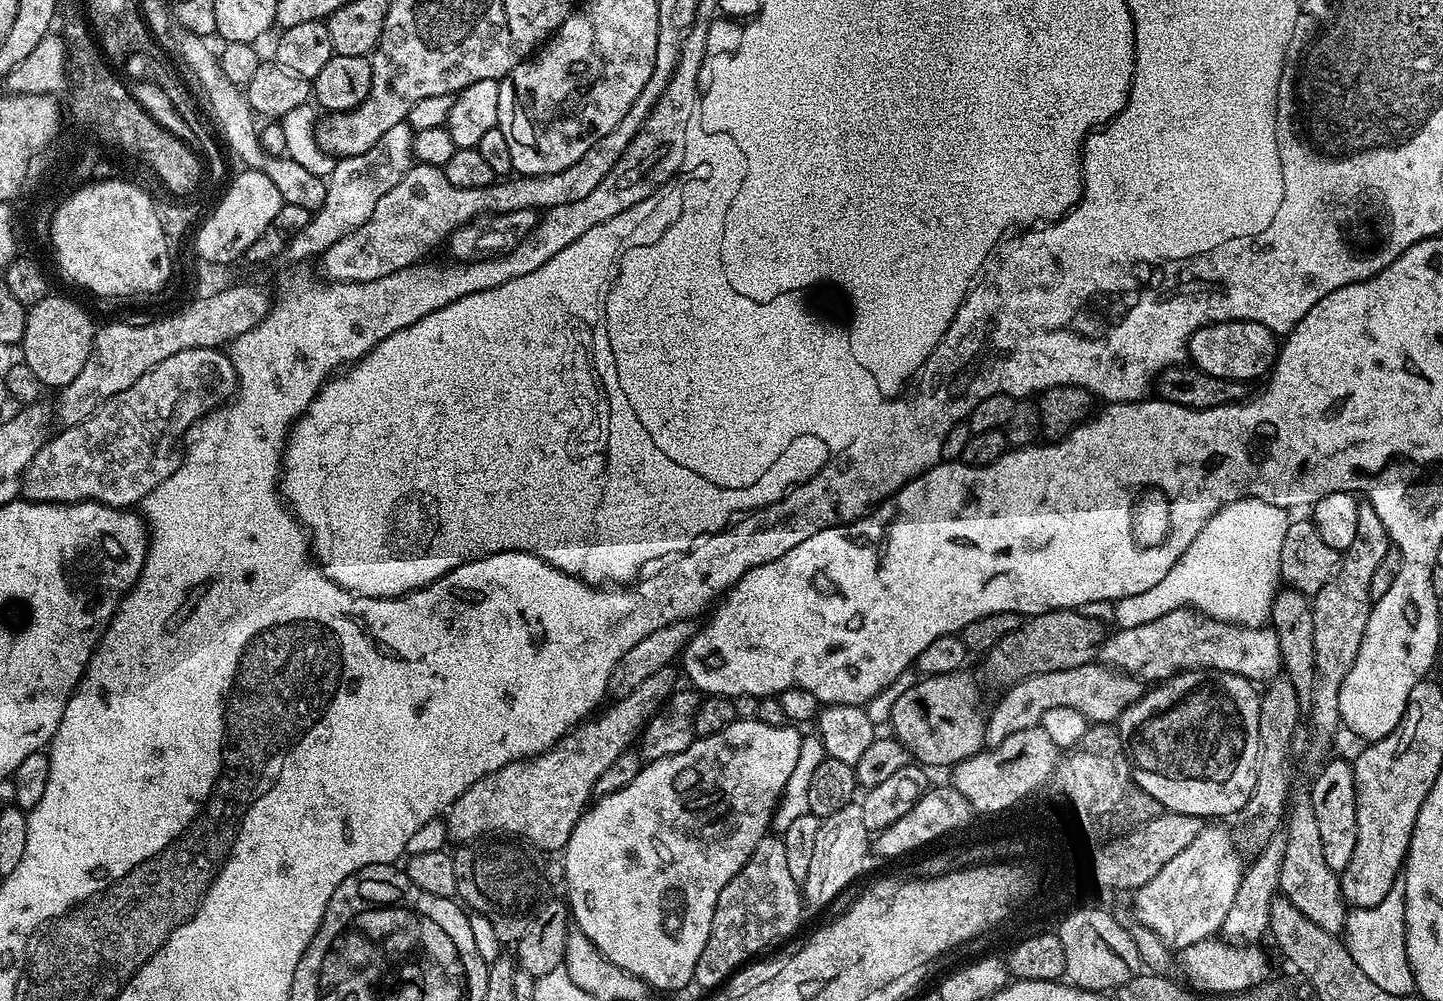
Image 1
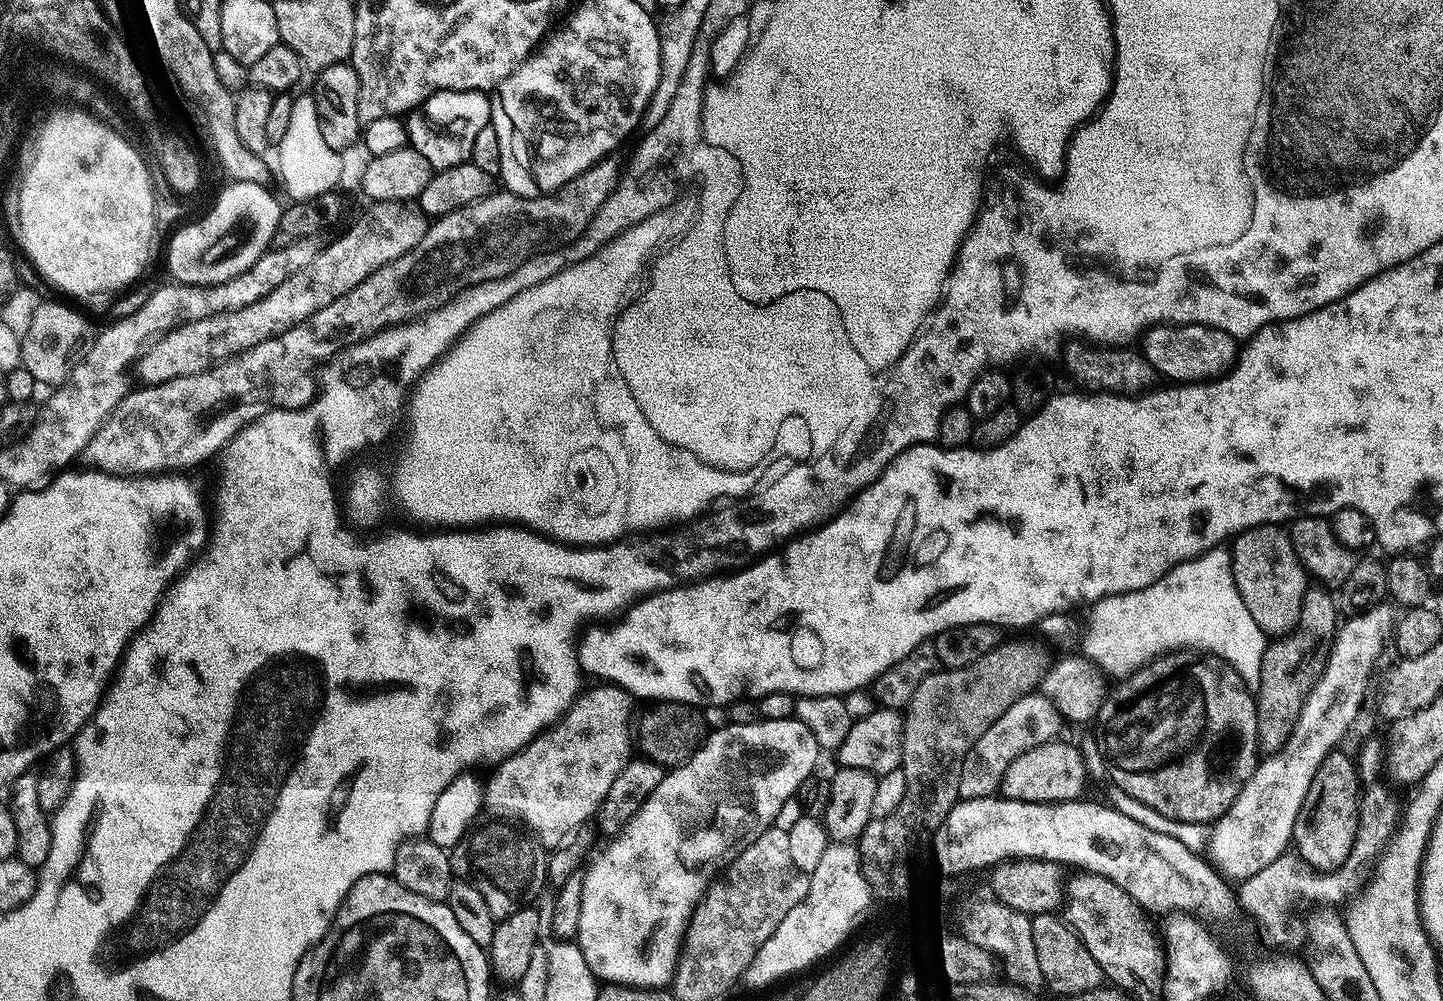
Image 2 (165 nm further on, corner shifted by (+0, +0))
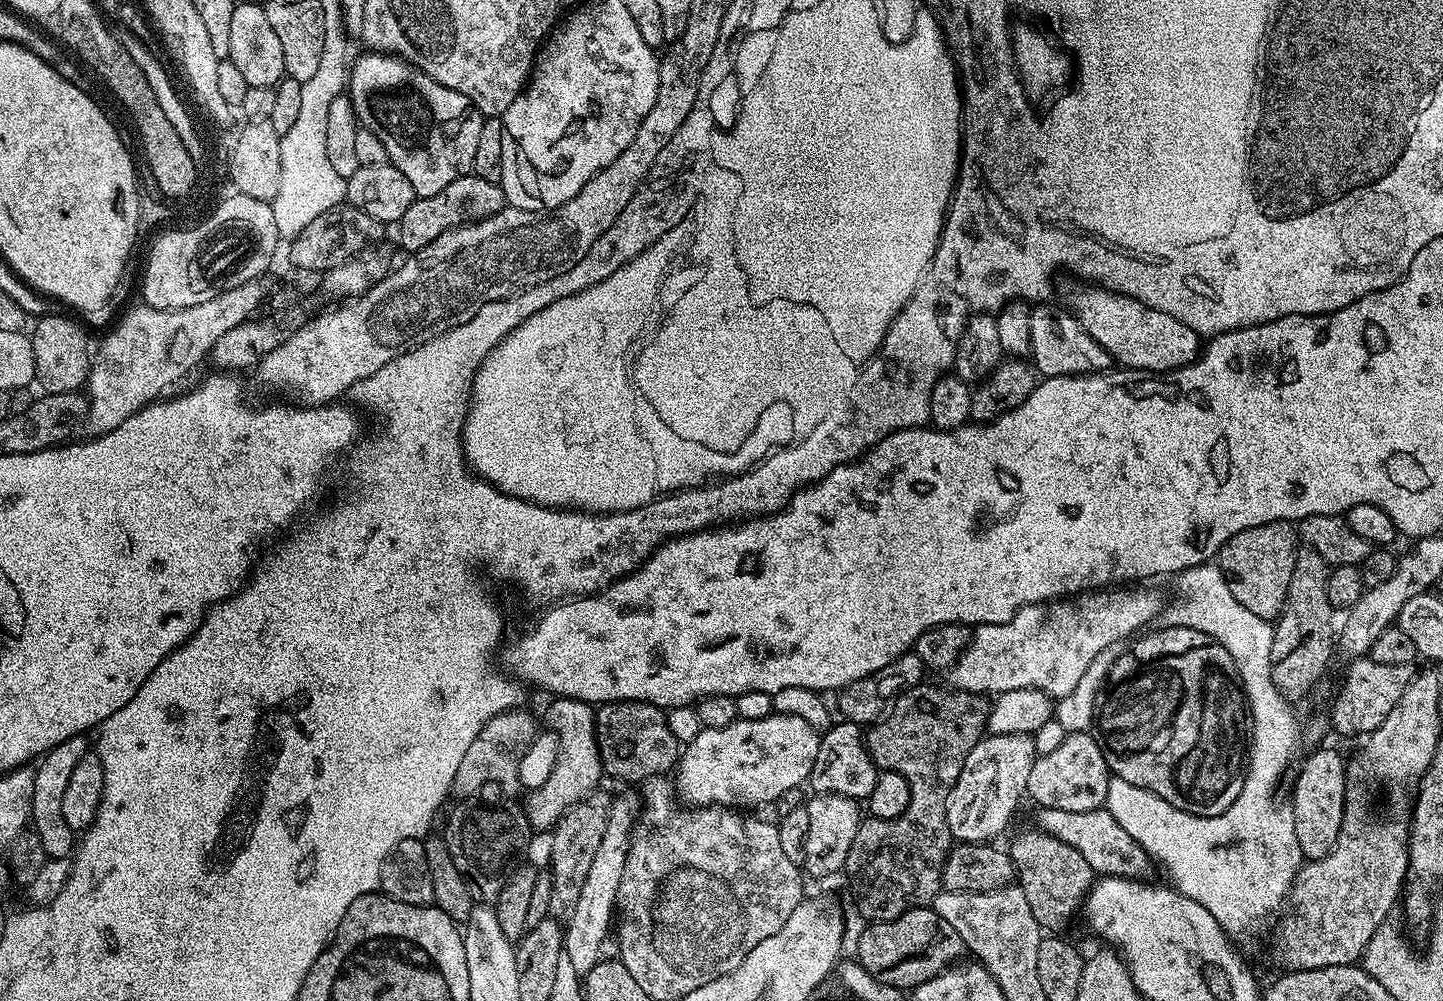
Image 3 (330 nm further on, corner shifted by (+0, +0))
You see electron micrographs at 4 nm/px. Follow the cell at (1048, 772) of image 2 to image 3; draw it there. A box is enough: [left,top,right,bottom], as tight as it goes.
[1027,732,1110,810]

